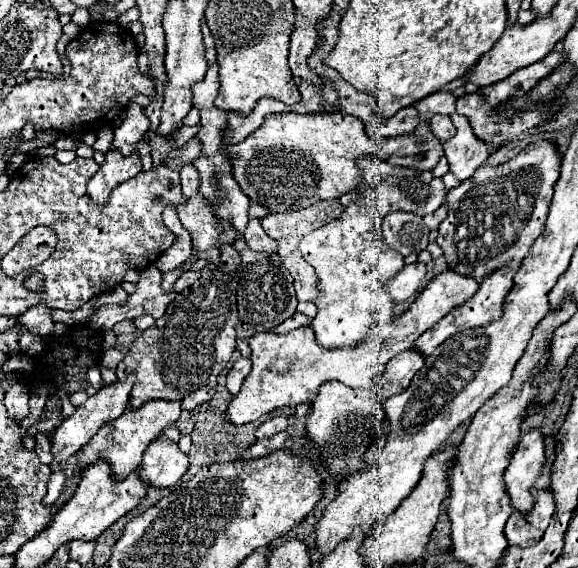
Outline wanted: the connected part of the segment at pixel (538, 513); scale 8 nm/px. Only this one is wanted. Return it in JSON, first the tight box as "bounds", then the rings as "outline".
{"bounds":[524,490,554,530],"outline":[[[536,490],[534,492],[534,506],[532,510],[524,516],[528,524],[532,524],[534,528],[546,530],[550,524],[550,518],[554,514],[554,498],[548,490]]]}

